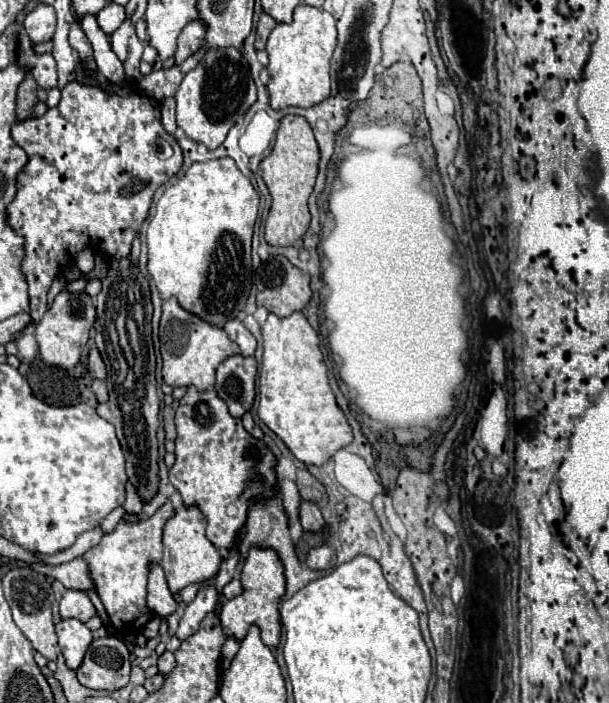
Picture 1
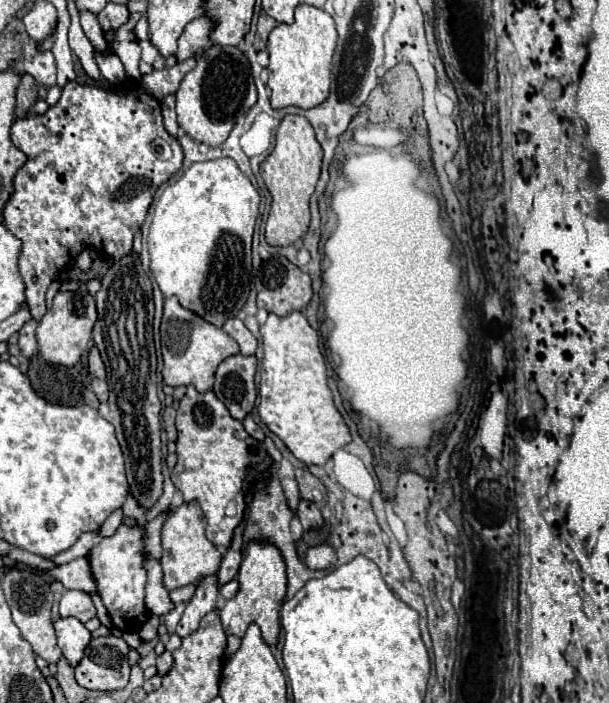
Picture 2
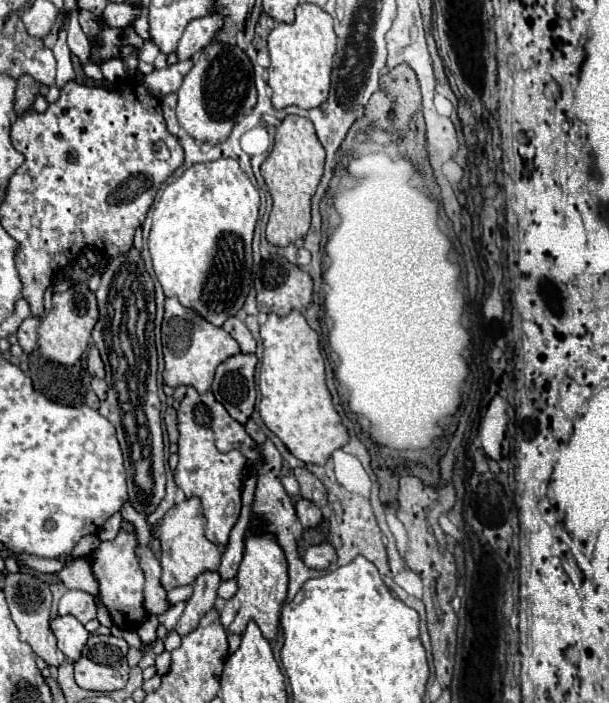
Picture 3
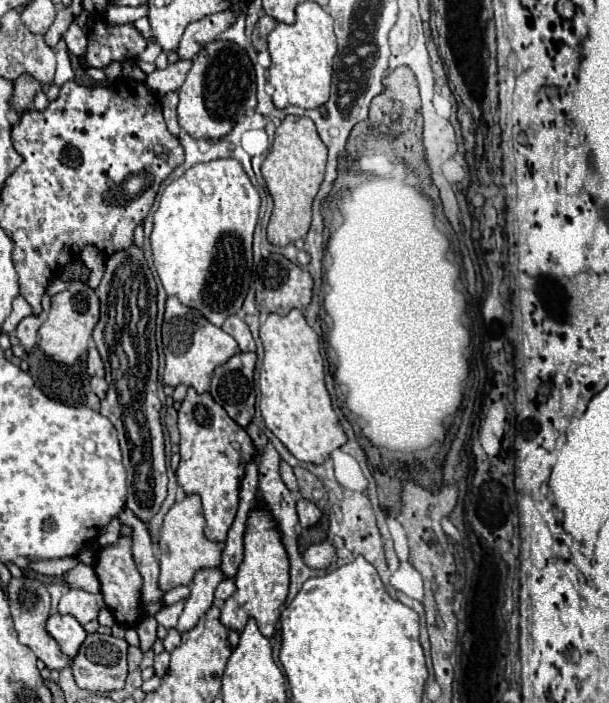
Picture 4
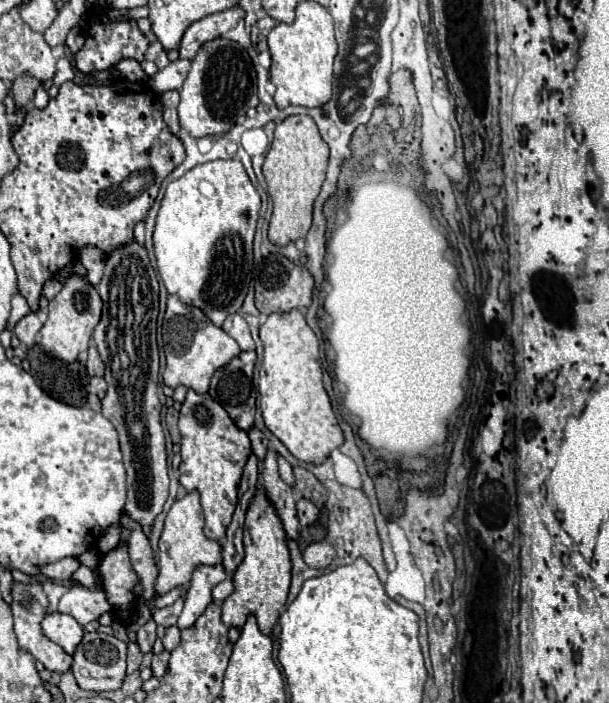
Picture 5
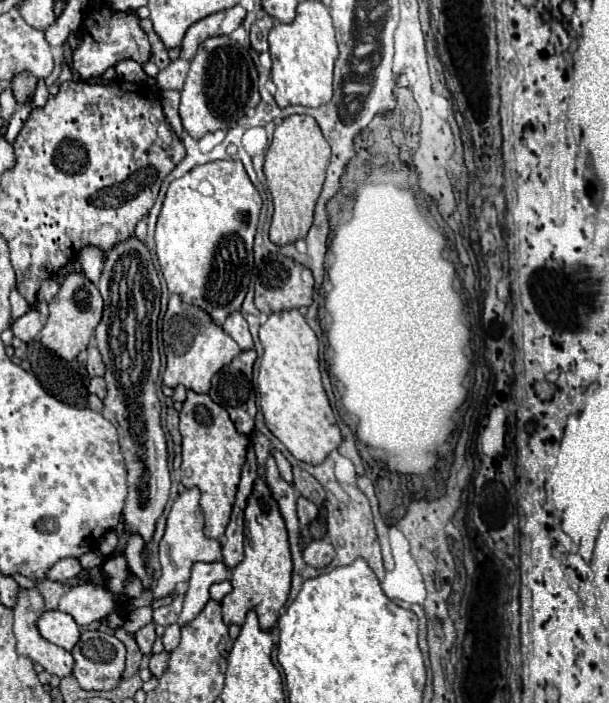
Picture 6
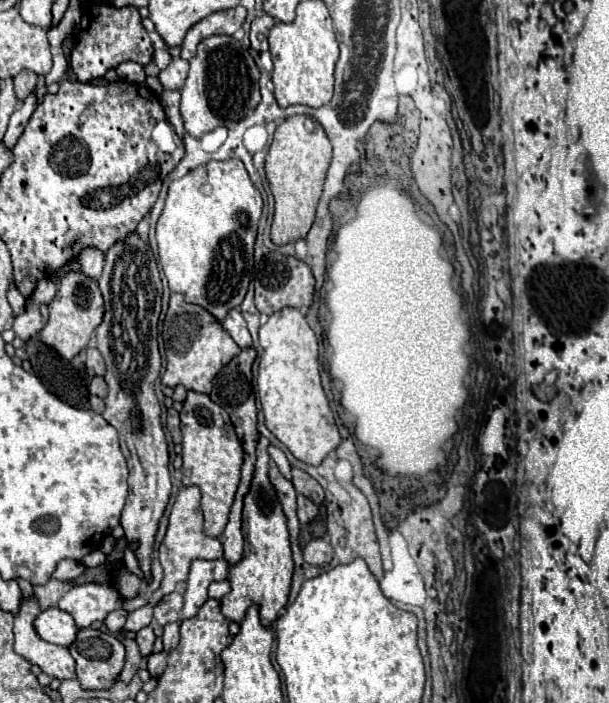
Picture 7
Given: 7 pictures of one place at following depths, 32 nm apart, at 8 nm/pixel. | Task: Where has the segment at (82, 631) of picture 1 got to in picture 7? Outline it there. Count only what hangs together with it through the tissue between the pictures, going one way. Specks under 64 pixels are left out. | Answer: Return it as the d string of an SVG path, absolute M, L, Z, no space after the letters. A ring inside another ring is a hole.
M48 608L40 612L34 626L42 640L64 646L64 648L70 648L78 636L78 626L74 618L58 608Z

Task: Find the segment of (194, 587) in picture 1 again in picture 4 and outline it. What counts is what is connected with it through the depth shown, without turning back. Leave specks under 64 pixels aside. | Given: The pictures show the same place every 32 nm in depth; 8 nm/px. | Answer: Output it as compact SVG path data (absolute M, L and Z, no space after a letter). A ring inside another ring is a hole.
M188 586L174 588L164 594L164 598L162 598L162 606L167 607L180 600L184 600L189 596L189 594L190 588Z

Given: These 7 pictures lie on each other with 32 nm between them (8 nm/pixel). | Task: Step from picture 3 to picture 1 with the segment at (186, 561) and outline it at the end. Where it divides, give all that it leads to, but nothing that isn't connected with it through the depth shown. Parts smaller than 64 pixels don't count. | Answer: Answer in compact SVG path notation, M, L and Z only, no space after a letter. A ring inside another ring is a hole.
M180 508L164 526L164 558L160 566L166 572L166 580L172 592L180 592L188 584L210 580L218 574L222 556L206 538L206 518L198 508Z

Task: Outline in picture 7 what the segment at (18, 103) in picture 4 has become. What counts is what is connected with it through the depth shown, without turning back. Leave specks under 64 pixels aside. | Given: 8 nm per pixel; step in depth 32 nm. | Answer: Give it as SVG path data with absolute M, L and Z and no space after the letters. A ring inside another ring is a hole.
M20 72L14 76L14 92L18 100L24 100L28 94L34 92L38 76L34 72Z

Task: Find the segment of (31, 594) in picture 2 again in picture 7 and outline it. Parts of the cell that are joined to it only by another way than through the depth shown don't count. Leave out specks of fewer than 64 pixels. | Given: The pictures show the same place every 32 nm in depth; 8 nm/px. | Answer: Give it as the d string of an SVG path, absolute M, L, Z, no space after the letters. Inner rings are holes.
M36 596L20 600L20 608L14 616L14 636L16 636L14 650L20 656L24 656L28 662L38 664L42 672L46 672L52 678L58 678L58 680L74 678L76 662L72 654L66 648L50 644L38 636L34 628L34 620L40 612L42 610Z

